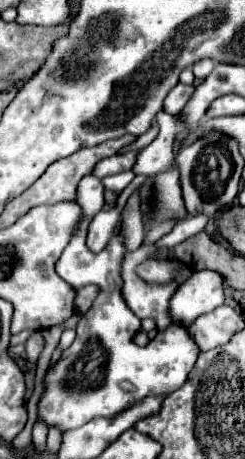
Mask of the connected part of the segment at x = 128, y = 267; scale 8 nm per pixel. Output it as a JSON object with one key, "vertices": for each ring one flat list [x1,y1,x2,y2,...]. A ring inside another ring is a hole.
{"vertices":[[139,248,123,256,121,294,125,304,133,310,137,318,153,318,157,330,165,330,167,326,171,326,169,300,181,282,173,282,173,286,145,286,145,282,141,282,137,274,133,274,133,266,137,266,137,262,143,262,149,252,153,252,153,248]]}

